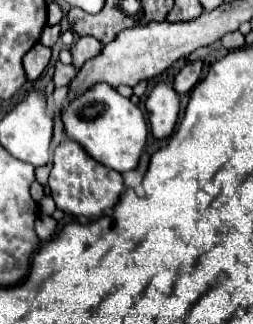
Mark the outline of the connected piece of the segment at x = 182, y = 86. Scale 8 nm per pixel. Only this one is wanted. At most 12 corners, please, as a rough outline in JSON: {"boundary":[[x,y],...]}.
{"boundary":[[203,62],[187,64],[175,76],[175,90],[187,94],[201,76]]}

